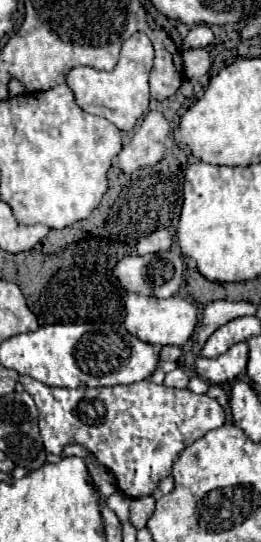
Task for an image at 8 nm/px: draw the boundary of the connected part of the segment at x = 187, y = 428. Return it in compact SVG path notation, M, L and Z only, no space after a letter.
M22 375L20 383L28 391L40 411L40 435L44 449L58 455L68 443L78 443L90 449L98 461L116 475L116 485L128 497L146 497L158 487L158 483L172 475L172 465L178 461L180 453L194 441L204 437L208 431L224 425L224 409L220 403L208 395L196 395L190 389L170 389L156 385L152 381L140 381L132 385L116 387L78 387L78 389L58 389L48 387L32 377Z

